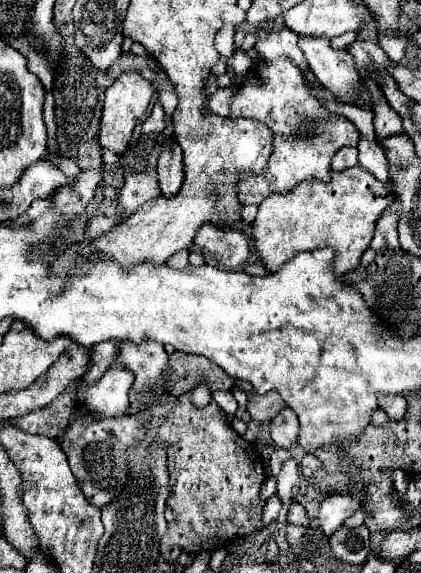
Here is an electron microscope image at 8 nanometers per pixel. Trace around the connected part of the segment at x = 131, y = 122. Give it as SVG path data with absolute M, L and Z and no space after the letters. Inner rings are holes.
M130 71L130 73L122 73L108 89L106 89L106 101L104 101L104 113L102 113L102 121L100 121L100 135L98 141L104 149L114 151L116 155L122 155L132 139L134 127L136 123L146 115L148 105L152 99L152 87L150 81L146 81L140 73Z

